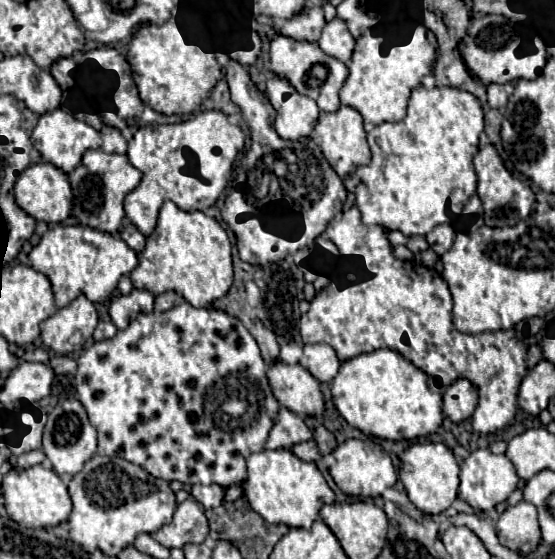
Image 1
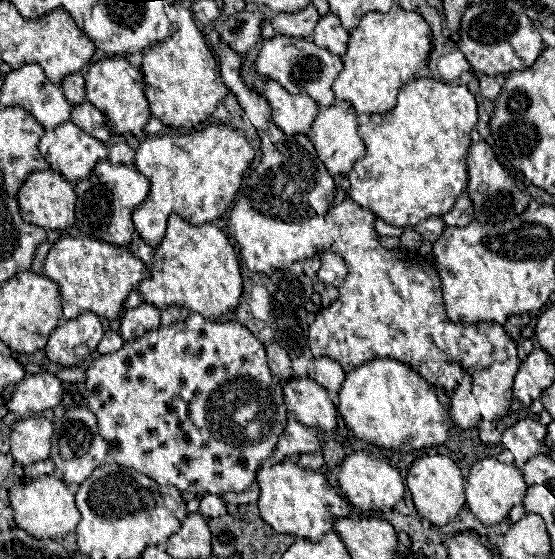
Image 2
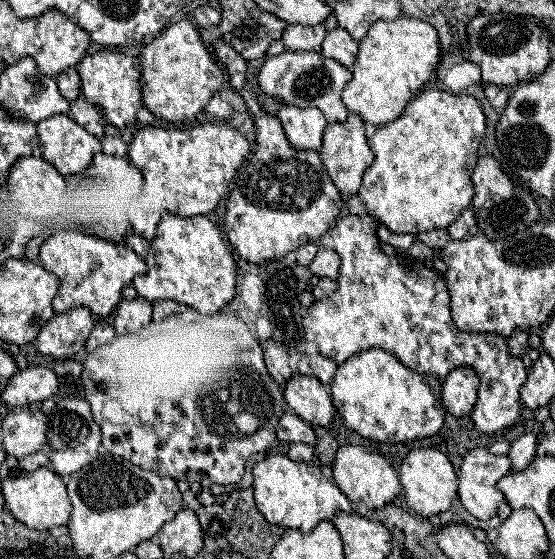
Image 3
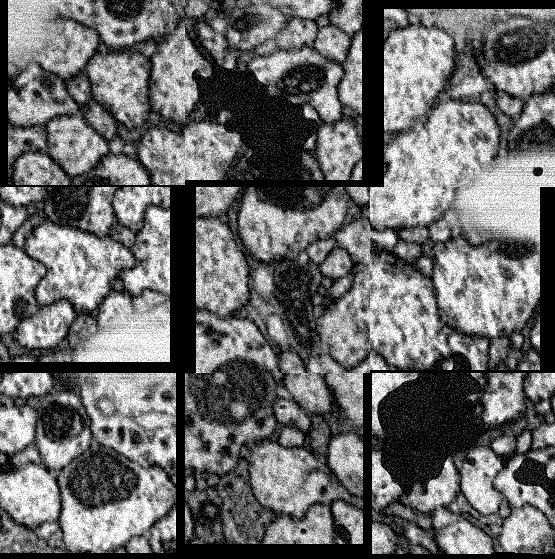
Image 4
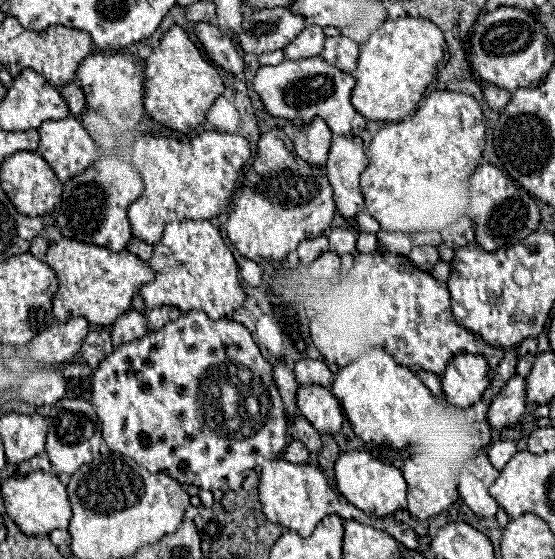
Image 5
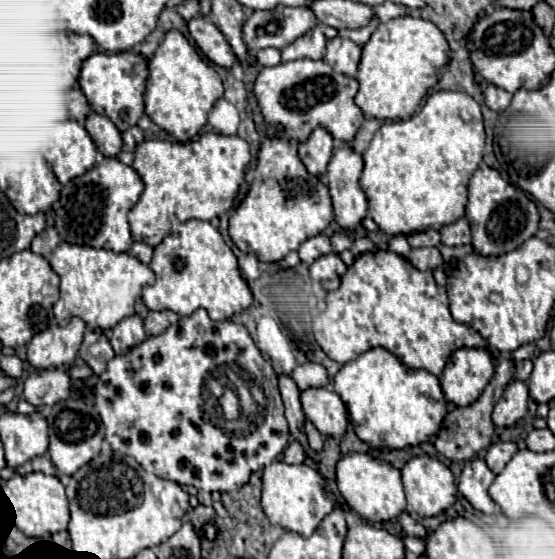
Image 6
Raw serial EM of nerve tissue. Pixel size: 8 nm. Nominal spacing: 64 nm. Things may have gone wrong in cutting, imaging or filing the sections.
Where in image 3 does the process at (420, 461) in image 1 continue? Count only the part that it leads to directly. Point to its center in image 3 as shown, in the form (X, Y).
(428, 477)

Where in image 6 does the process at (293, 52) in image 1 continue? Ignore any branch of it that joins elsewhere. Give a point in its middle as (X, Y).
(299, 94)

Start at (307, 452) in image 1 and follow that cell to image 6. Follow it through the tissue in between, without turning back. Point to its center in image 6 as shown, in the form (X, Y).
(295, 454)

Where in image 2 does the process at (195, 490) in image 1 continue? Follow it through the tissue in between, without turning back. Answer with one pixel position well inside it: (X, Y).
(211, 506)

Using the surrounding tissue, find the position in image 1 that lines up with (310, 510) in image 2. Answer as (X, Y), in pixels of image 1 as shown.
(303, 501)

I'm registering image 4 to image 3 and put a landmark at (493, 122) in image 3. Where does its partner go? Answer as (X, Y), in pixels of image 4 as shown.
(507, 130)

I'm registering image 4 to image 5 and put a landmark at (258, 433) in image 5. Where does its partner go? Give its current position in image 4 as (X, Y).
(251, 418)

